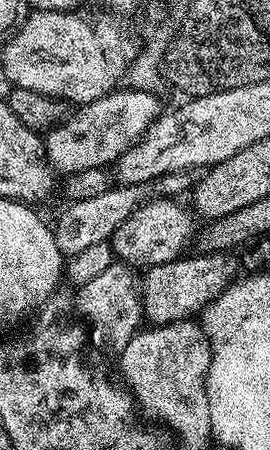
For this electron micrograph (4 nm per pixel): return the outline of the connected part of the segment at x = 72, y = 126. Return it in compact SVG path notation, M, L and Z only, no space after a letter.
M119 87L92 103L75 108L66 120L44 134L49 168L65 175L113 166L158 120L158 95L149 89Z

